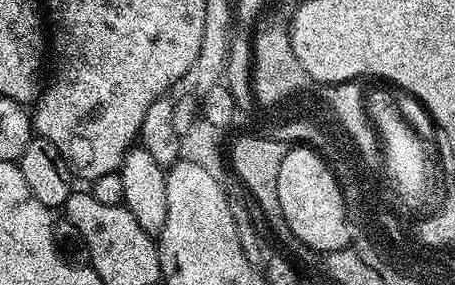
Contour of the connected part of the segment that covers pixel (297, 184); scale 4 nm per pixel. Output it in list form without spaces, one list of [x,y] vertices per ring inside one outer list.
[[[290,147],[287,158],[283,158],[283,166],[279,166],[279,206],[283,210],[283,218],[287,226],[291,226],[291,234],[295,234],[295,238],[299,238],[299,242],[303,242],[311,250],[334,252],[350,247],[354,243],[355,232],[345,210],[344,196],[340,186],[333,176],[326,157],[312,147]]]

